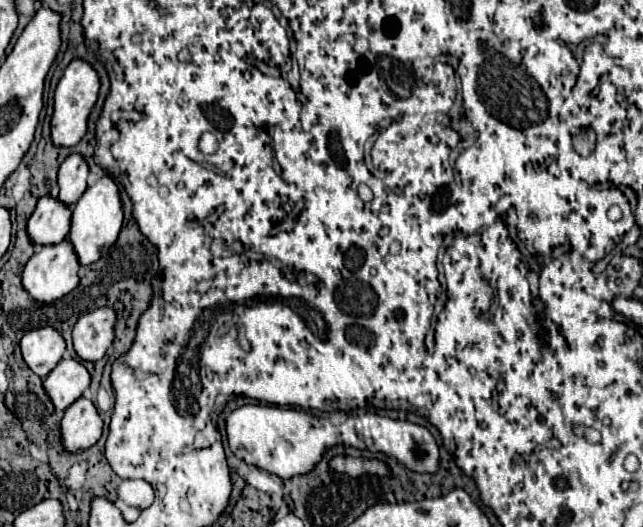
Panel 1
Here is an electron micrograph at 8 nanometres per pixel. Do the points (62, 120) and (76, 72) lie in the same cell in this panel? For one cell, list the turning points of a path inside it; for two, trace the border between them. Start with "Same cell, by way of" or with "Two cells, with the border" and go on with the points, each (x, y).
Same cell, by way of (60, 95)

